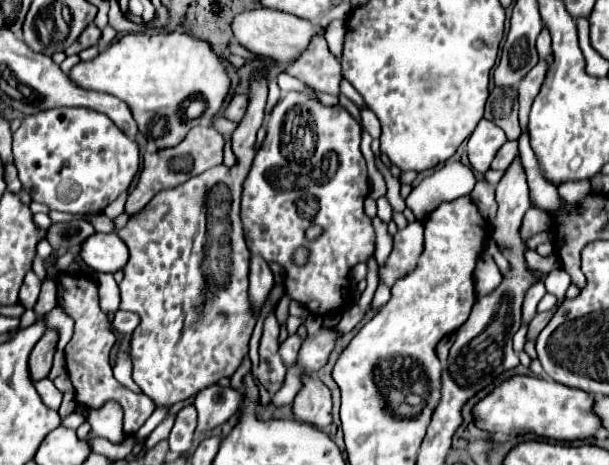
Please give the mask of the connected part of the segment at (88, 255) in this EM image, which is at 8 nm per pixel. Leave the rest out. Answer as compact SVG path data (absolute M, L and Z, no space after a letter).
M93 233L81 243L81 261L93 271L115 273L123 269L129 259L127 245L117 237L117 233Z

